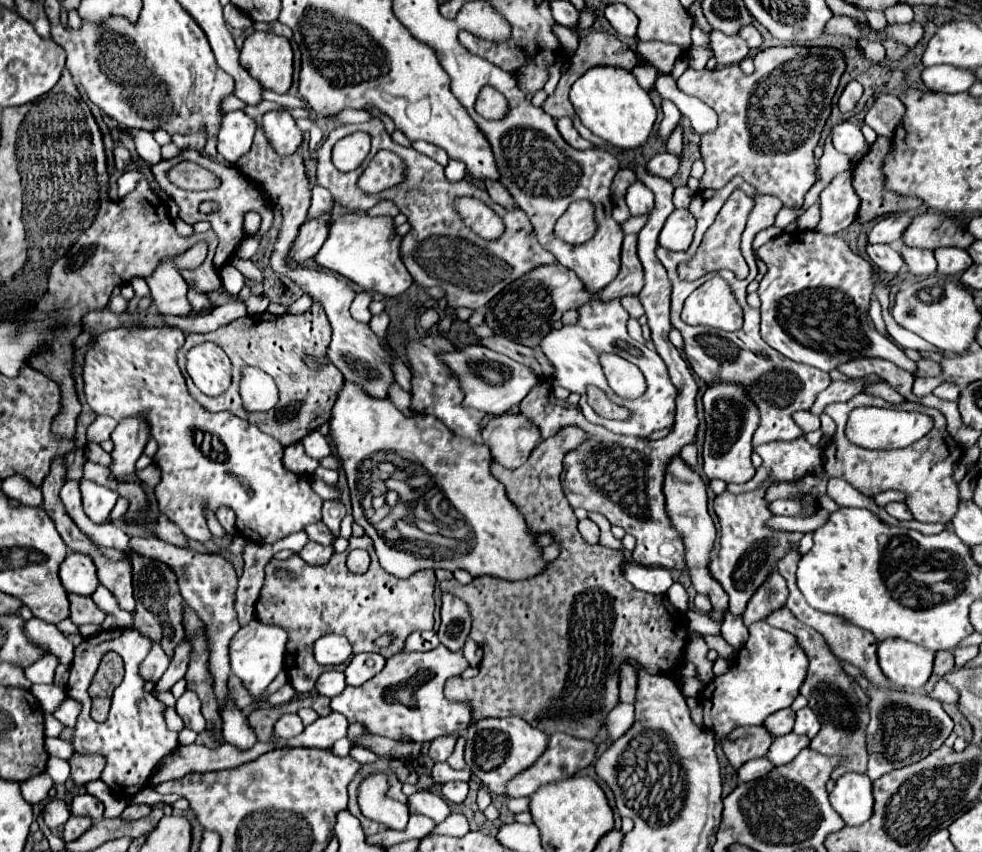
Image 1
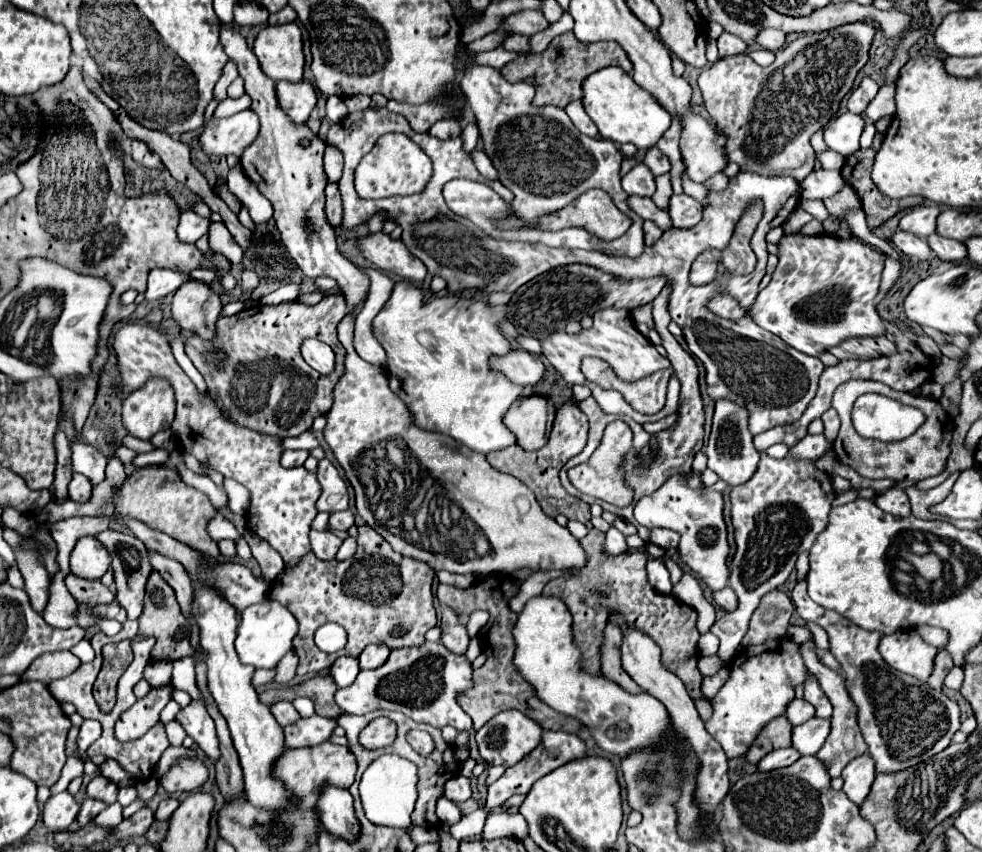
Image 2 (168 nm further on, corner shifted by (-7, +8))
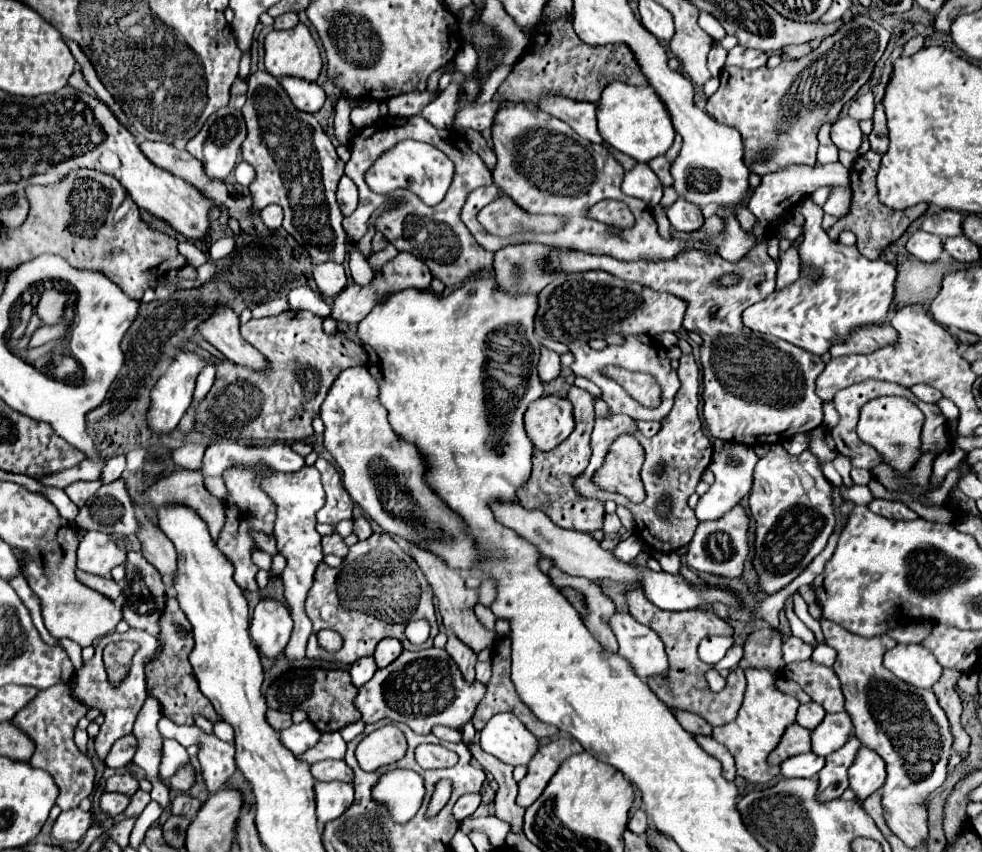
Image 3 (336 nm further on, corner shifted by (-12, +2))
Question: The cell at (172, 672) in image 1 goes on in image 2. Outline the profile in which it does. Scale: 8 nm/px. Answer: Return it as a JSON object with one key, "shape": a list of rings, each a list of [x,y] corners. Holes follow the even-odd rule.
{"shape":[[[171,686],[159,690],[153,688],[149,696],[137,700],[127,712],[121,714],[119,722],[115,724],[115,738],[119,742],[127,742],[143,736],[149,728],[153,728],[159,722],[159,712],[171,700],[171,694]]]}

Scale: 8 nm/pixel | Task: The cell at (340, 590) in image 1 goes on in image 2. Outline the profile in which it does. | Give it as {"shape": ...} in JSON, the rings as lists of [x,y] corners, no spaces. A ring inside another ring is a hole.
{"shape":[[[367,524],[359,528],[359,550],[353,558],[343,562],[319,560],[313,552],[309,552],[295,568],[283,570],[269,588],[269,596],[297,616],[299,632],[293,648],[299,656],[299,676],[327,670],[339,654],[345,654],[345,650],[325,654],[315,646],[313,634],[327,622],[337,622],[347,630],[347,654],[351,656],[359,656],[365,646],[377,642],[385,642],[389,648],[421,646],[425,642],[425,632],[437,624],[431,594],[431,582],[435,576],[433,568],[415,558],[397,554],[387,540],[367,528]],[[381,590],[385,590],[385,594]],[[355,594],[371,594],[371,600]],[[395,626],[403,628],[401,636],[393,634]]]}

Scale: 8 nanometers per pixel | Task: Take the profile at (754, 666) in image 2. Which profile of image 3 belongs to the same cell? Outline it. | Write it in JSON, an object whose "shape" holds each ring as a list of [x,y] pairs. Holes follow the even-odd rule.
{"shape":[[[746,668],[744,674],[748,686],[744,692],[742,708],[738,710],[734,722],[714,728],[712,738],[730,750],[736,760],[736,770],[742,778],[746,778],[748,782],[768,782],[780,774],[780,768],[768,766],[766,758],[778,746],[784,730],[796,720],[796,710],[800,702],[794,696],[776,688],[778,676],[774,672],[766,668]]]}

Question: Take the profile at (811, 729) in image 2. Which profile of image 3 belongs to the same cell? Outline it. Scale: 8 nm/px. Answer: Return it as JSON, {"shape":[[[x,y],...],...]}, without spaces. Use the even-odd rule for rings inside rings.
{"shape":[[[846,712],[826,714],[820,726],[812,730],[812,752],[816,756],[828,756],[838,750],[852,734],[852,720]]]}

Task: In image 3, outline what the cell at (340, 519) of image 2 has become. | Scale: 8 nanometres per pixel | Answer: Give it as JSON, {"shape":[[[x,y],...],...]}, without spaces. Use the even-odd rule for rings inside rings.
{"shape":[[[354,518],[354,526],[352,526],[352,532],[362,540],[362,538],[368,538],[372,534],[372,528],[370,528],[370,522],[366,518]]]}

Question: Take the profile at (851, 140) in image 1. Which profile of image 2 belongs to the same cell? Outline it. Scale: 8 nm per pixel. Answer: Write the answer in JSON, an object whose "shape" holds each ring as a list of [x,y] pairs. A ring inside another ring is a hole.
{"shape":[[[845,112],[841,116],[835,116],[825,126],[825,144],[843,156],[849,156],[859,150],[859,136],[863,132],[863,126],[865,122],[859,114]]]}

